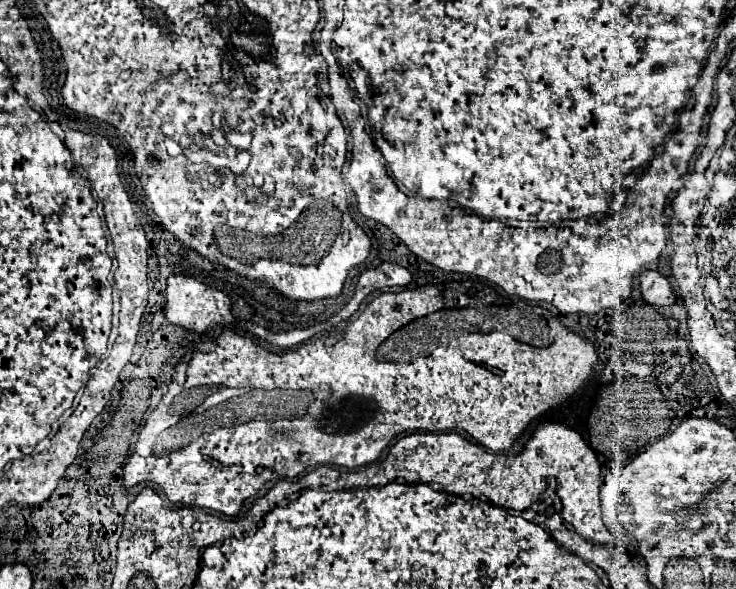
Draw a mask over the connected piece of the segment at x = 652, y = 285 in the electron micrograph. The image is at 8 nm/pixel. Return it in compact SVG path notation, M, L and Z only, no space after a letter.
M657 270L641 272L639 288L641 288L643 300L647 304L653 304L653 306L671 306L677 300L667 278L663 274L659 274Z

